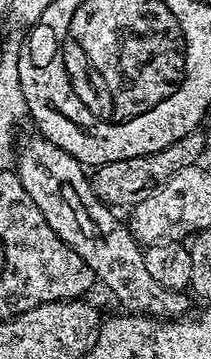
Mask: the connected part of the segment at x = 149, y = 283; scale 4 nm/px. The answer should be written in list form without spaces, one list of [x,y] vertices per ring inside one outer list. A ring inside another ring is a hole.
[[[36,137],[31,145],[24,146],[23,144],[17,154],[16,172],[19,180],[22,181],[22,187],[33,198],[45,217],[46,223],[50,225],[50,229],[58,234],[64,244],[70,245],[70,249],[78,253],[82,261],[86,261],[93,276],[106,285],[107,289],[120,301],[123,306],[121,308],[127,314],[146,315],[153,319],[185,318],[193,310],[191,296],[185,290],[164,288],[149,274],[143,248],[133,237],[129,226],[116,217],[117,212],[108,204],[101,202],[93,193],[91,180],[84,171],[83,164],[80,164],[76,158],[43,137]]]

